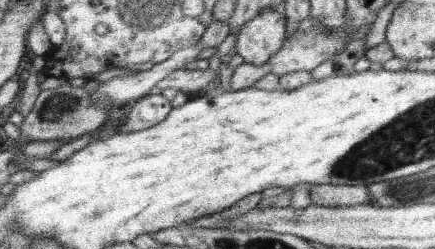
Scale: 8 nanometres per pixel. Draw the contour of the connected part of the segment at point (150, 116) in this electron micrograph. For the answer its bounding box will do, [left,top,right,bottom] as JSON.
[117,93,172,133]

